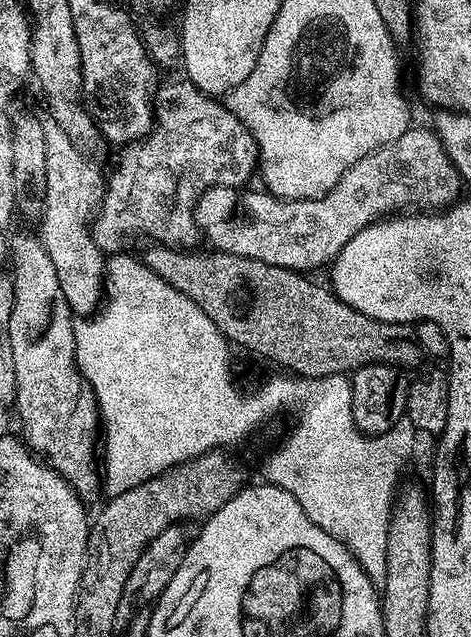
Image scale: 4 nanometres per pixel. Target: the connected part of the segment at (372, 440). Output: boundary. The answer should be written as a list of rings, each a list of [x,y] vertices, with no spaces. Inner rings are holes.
[[[332,375],[318,385],[317,394],[306,403],[293,434],[266,459],[264,480],[295,495],[305,514],[343,541],[367,576],[381,583],[387,565],[389,516],[399,489],[397,476],[413,451],[415,430],[408,419],[402,419],[386,433],[361,433],[351,415],[350,378]],[[316,445],[321,449],[313,449]]]

